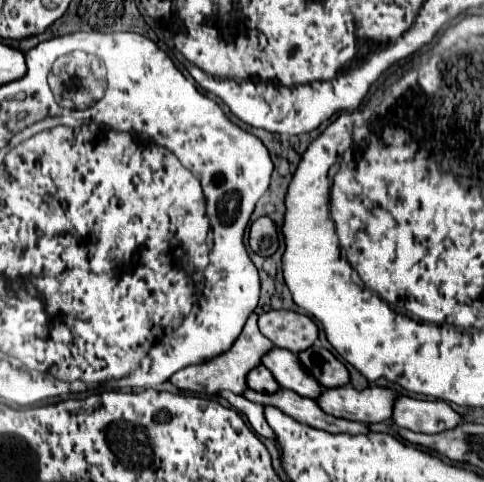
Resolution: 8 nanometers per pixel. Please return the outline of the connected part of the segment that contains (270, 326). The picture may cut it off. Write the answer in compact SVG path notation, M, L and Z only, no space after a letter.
M267 311L259 315L259 331L275 347L301 353L317 339L317 325L311 317L295 311Z

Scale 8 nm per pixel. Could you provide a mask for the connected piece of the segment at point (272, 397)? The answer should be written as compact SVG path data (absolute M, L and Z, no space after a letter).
M245 389L241 393L245 399L255 401L263 407L273 405L279 411L287 413L289 417L297 419L299 423L323 429L323 431L331 431L331 433L349 433L349 435L359 435L359 433L369 433L367 425L363 423L355 423L355 421L345 421L345 419L337 419L337 417L329 417L327 413L321 413L321 409L317 409L317 403L309 397L301 397L293 391L285 391L285 389L277 389L275 393L257 393L253 389Z

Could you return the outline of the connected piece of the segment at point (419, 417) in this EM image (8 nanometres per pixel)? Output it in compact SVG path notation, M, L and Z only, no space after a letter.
M411 397L395 399L393 421L399 427L419 433L437 433L441 429L451 429L453 425L463 423L463 419L447 403Z

